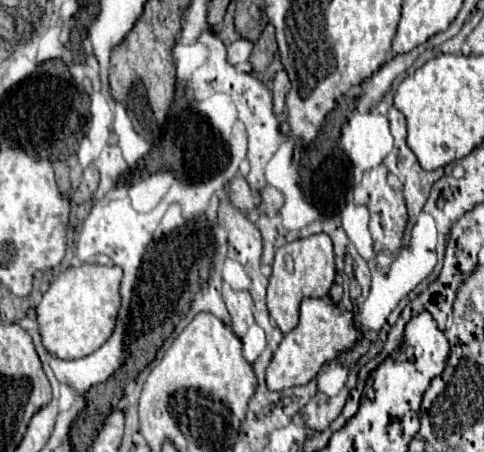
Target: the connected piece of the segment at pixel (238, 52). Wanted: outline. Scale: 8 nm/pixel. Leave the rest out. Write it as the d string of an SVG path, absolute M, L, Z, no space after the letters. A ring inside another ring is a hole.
M238 38L236 42L232 42L232 44L228 46L228 62L230 62L232 66L238 66L238 64L242 64L242 62L248 60L250 52L252 52L252 44L250 44L248 40Z

